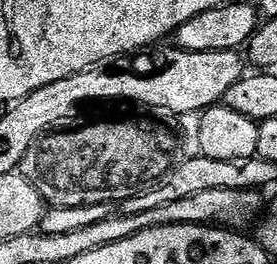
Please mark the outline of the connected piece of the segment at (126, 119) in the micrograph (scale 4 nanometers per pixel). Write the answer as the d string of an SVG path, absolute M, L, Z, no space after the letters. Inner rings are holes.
M123 105L120 106L120 108L120 111L115 111L112 115L103 115L100 119L89 120L88 123L71 121L66 125L48 129L39 136L37 141L33 141L29 153L23 158L21 174L35 186L37 193L42 197L44 204L50 205L51 207L84 207L85 205L101 205L102 203L122 205L129 199L135 199L139 195L144 195L146 191L150 191L152 187L162 183L163 180L175 170L177 160L181 155L181 136L177 130L176 124L172 122L166 114L156 111L154 107Z

